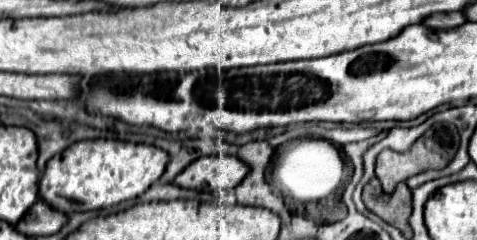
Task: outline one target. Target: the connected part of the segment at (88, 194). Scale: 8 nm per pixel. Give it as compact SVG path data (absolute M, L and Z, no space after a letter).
M104 138L80 140L48 160L38 196L64 214L108 208L146 192L164 174L166 164L168 154L156 146Z

